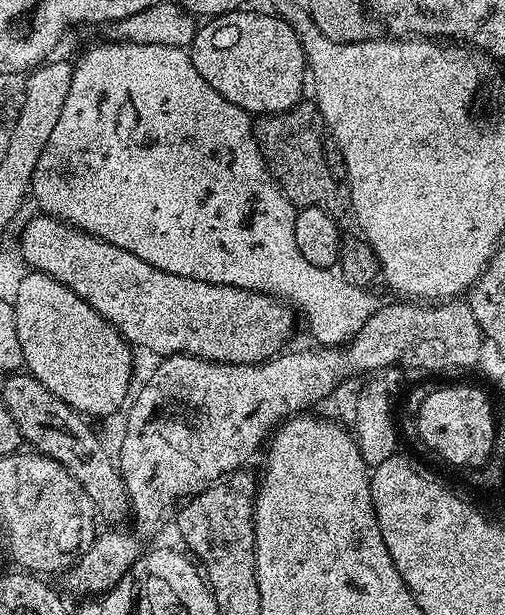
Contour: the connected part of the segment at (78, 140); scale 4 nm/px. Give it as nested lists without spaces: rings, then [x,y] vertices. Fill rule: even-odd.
[[[106,41],[100,46],[89,47],[80,56],[79,62],[74,63],[73,84],[69,84],[65,108],[61,108],[61,116],[57,116],[57,124],[53,124],[53,132],[41,152],[41,160],[37,160],[37,168],[31,178],[31,194],[39,201],[39,206],[43,209],[40,211],[44,215],[58,218],[60,222],[65,222],[76,230],[84,230],[86,234],[100,238],[102,242],[125,248],[125,252],[133,252],[133,256],[145,260],[145,264],[153,264],[153,268],[161,272],[282,298],[294,307],[302,321],[303,318],[307,321],[307,330],[319,341],[316,343],[320,347],[342,347],[350,343],[351,337],[361,332],[365,320],[369,320],[369,316],[373,316],[379,309],[380,299],[367,294],[371,292],[362,286],[350,286],[338,269],[317,268],[317,264],[309,264],[309,260],[301,256],[300,250],[297,249],[297,235],[293,232],[297,208],[284,196],[283,189],[267,169],[267,162],[261,156],[255,139],[252,115],[237,108],[237,104],[229,104],[229,100],[225,100],[225,96],[221,96],[217,88],[209,88],[209,84],[205,84],[204,78],[201,77],[201,72],[193,68],[193,60],[186,49],[165,44]]]

